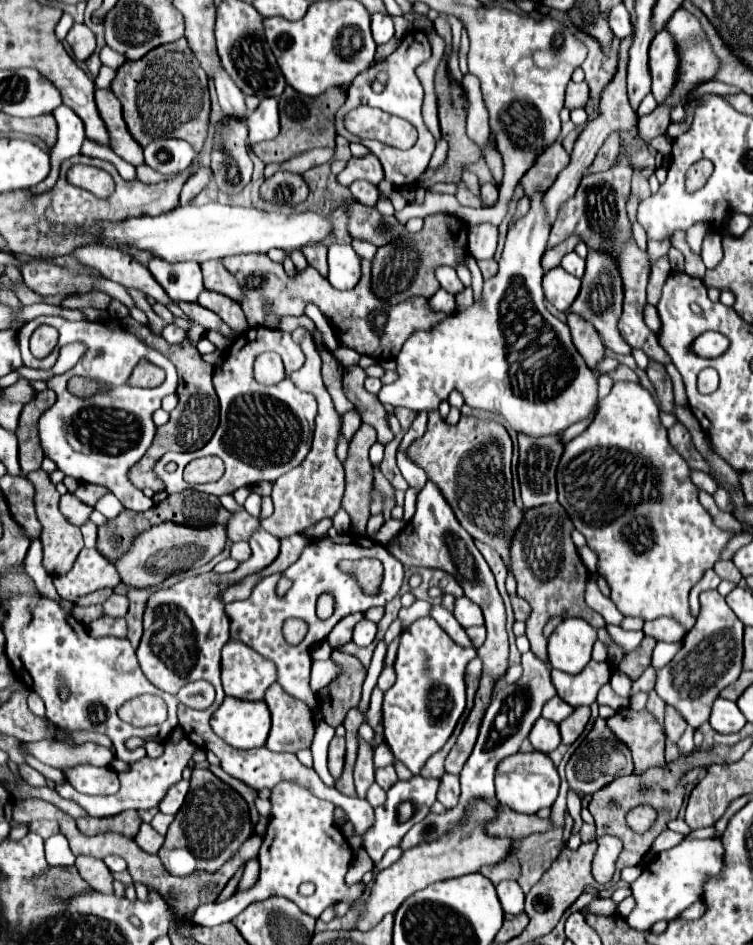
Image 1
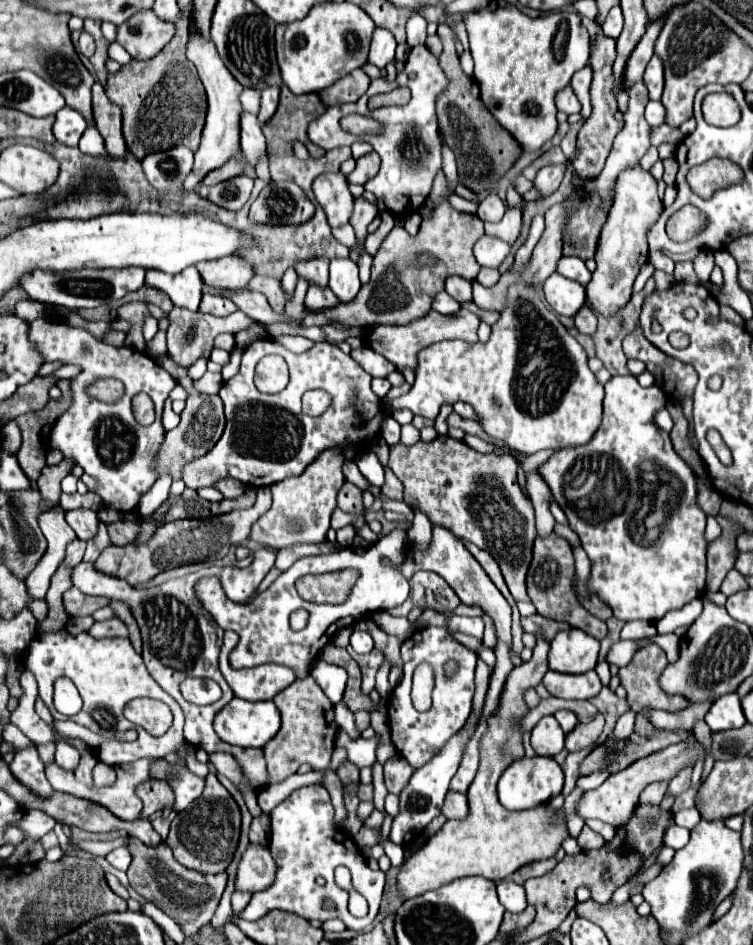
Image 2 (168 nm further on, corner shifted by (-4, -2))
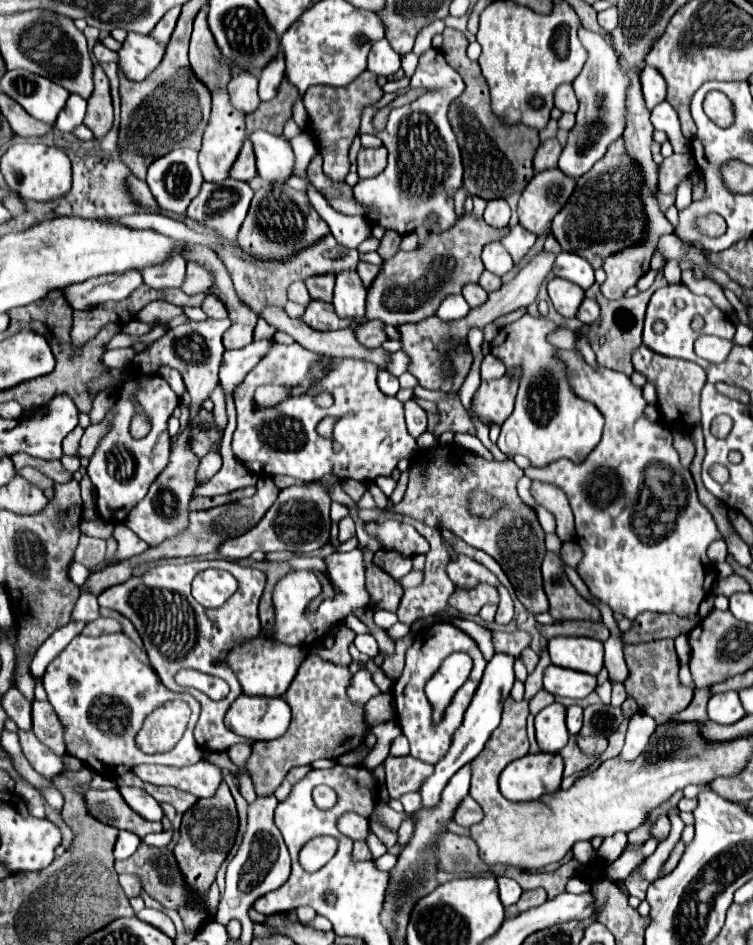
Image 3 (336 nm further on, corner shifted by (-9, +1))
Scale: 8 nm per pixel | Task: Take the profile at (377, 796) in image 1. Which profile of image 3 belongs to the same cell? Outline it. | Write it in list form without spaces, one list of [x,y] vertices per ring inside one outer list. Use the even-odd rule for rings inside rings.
[[[410,792],[410,794],[402,796],[400,802],[404,804],[404,810],[406,810],[408,814],[414,814],[414,812],[418,812],[418,810],[422,808],[422,798],[420,798],[418,792]]]

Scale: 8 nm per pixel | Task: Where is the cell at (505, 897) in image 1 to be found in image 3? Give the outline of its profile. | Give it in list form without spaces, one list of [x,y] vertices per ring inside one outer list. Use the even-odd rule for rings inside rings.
[[[498,876],[498,886],[500,886],[500,900],[504,904],[504,908],[512,906],[518,902],[518,898],[522,896],[522,888],[518,882],[514,882],[512,878],[506,878],[506,876]]]

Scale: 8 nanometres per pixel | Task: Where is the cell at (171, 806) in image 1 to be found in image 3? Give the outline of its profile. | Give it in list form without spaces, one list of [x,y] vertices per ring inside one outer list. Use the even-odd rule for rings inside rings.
[[[200,760],[194,766],[186,768],[166,768],[156,764],[140,764],[132,768],[132,772],[148,784],[154,786],[174,786],[178,790],[190,792],[196,798],[210,798],[218,790],[222,782],[222,770],[208,762]]]

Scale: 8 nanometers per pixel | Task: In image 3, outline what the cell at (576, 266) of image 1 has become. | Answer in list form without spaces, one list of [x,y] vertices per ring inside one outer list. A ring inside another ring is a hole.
[[[562,252],[562,254],[556,258],[552,272],[554,272],[554,276],[566,278],[566,280],[578,284],[578,286],[584,288],[584,290],[594,284],[594,270],[590,268],[590,264],[588,264],[584,258],[576,256],[576,254],[566,254],[566,252]]]

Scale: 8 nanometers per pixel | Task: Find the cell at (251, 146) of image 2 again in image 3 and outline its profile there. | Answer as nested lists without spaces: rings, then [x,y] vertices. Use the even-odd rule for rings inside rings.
[[[254,132],[250,140],[254,144],[260,178],[268,182],[286,182],[294,168],[294,152],[290,140],[270,132]]]

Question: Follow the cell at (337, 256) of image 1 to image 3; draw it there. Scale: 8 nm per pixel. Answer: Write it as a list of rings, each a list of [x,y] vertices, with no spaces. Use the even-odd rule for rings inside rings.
[[[342,272],[336,276],[334,308],[340,318],[352,320],[354,326],[366,322],[366,288],[358,280],[356,272]]]

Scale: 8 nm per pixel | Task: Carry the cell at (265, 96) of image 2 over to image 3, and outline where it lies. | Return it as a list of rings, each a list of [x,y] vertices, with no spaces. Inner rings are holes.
[[[278,52],[268,64],[266,68],[262,68],[260,74],[260,100],[272,100],[274,92],[278,90],[278,84],[284,78],[284,54]]]

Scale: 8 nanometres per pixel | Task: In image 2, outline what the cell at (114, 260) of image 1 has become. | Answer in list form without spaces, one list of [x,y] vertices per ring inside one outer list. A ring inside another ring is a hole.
[[[173,307],[171,313],[169,313],[169,319],[171,319],[171,325],[167,329],[167,347],[169,347],[167,353],[177,363],[181,363],[183,367],[191,367],[201,355],[209,357],[209,353],[213,349],[213,339],[219,333],[239,333],[243,329],[249,329],[255,323],[243,311],[235,311],[233,315],[219,319],[219,317],[213,317],[213,315],[205,315],[201,311],[189,311],[185,307]]]

